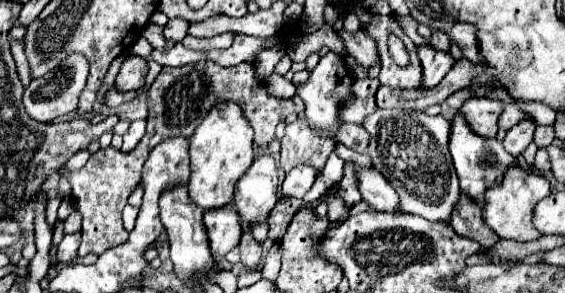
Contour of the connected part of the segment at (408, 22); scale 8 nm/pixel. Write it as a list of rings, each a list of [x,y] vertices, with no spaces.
[[[397,16],[397,20],[401,27],[403,28],[406,35],[414,42],[415,45],[426,45],[426,40],[417,33],[418,22],[411,17],[408,16]]]

